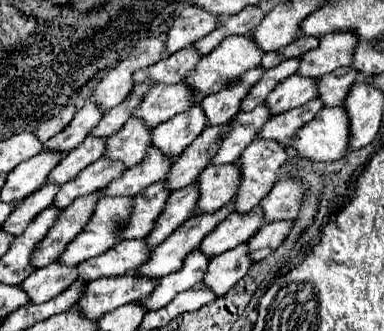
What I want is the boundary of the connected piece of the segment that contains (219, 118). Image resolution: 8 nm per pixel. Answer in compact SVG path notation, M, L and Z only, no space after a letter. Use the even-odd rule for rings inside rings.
M254 68L248 70L246 74L242 74L242 78L238 78L236 82L224 86L220 92L214 92L210 96L206 96L200 106L208 116L208 122L212 126L216 124L226 124L234 118L234 114L240 112L240 104L242 98L246 98L246 94L250 92L250 88L262 78L264 70L262 68Z

